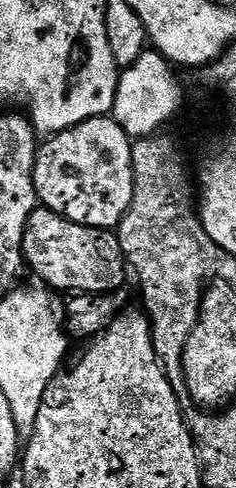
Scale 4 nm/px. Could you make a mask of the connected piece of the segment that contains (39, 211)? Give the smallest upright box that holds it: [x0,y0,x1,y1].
[22,207,128,294]

